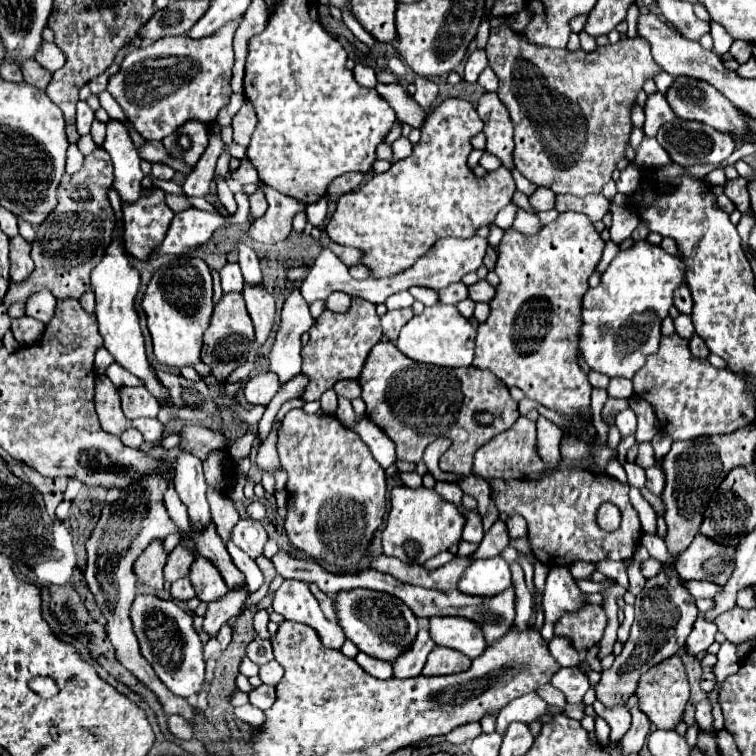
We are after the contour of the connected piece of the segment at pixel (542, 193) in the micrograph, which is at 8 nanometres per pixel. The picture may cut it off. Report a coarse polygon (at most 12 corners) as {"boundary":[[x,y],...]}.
{"boundary":[[536,189],[530,203],[536,211],[554,209],[556,195]]}

